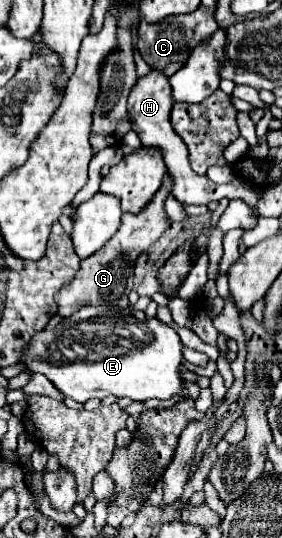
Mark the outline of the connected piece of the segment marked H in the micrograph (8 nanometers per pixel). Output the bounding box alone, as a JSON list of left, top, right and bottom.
[128,70,260,206]

